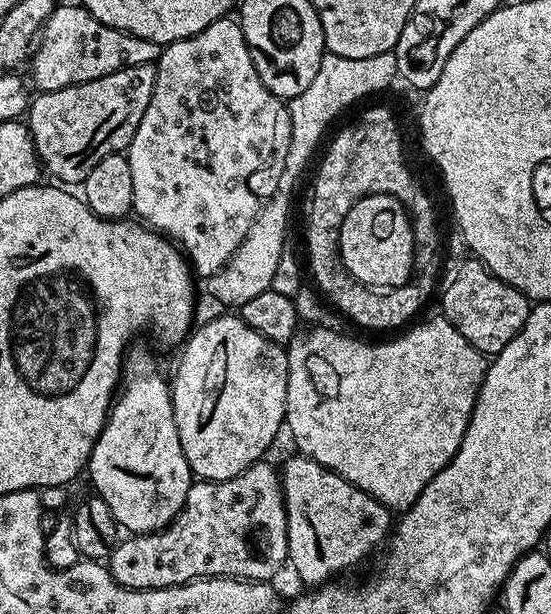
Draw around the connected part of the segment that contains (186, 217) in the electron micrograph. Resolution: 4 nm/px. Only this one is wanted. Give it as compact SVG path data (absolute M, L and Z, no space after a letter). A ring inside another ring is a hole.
M230 16L217 18L190 38L169 43L159 53L152 100L125 151L132 168L133 213L177 243L199 279L220 273L233 260L258 216L260 199L250 191L250 177L274 150L278 106L280 99L263 84L252 64L241 25Z

